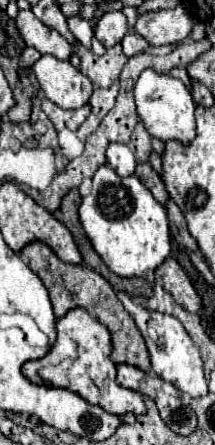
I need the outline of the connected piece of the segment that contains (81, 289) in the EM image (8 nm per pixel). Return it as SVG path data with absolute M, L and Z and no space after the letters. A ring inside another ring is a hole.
M31 242L27 244L21 252L19 258L41 278L41 282L45 284L51 304L53 304L53 312L57 318L63 318L71 308L85 308L91 316L95 316L103 326L107 326L107 330L111 332L111 360L115 364L131 364L141 368L143 372L151 370L151 362L149 362L149 352L145 348L145 340L139 332L139 328L135 326L133 318L129 316L129 312L123 308L123 304L119 302L115 290L107 284L107 280L103 280L101 274L97 274L93 268L87 266L75 266L75 264L67 264L63 260L59 260L55 256L55 252L43 244L43 242Z

